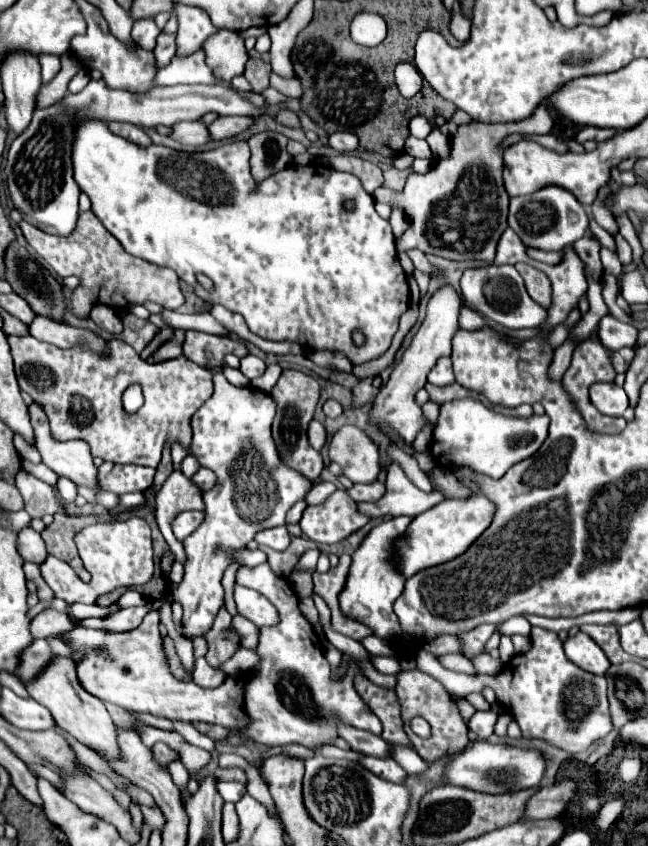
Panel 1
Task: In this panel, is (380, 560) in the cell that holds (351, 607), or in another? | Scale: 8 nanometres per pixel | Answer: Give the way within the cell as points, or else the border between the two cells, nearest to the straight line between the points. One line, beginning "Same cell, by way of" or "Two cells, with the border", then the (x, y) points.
Same cell, by way of (362, 587)

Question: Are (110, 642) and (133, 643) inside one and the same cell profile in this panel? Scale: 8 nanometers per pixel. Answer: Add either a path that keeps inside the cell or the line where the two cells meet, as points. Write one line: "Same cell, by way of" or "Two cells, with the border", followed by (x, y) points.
Same cell, by way of (121, 647)

